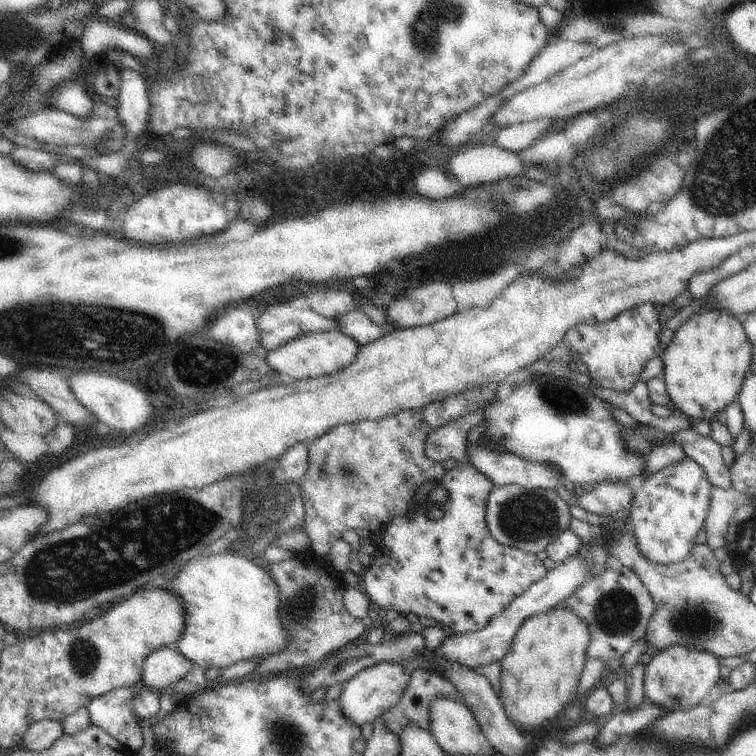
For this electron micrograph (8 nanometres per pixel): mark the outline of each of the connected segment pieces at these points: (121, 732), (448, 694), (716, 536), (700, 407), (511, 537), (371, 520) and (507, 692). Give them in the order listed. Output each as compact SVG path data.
M124 686L92 700L87 709L92 725L102 727L112 738L118 738L120 746L140 752L145 744L143 723L132 712L132 699L139 688Z
M417 669L412 674L412 680L402 696L402 700L392 707L385 715L382 722L386 728L398 737L404 726L412 724L430 733L430 702L436 698L450 698L460 701L460 692L456 686L438 674L428 669Z
M712 487L710 510L704 522L706 544L712 550L720 548L720 546L725 547L728 524L731 524L736 510L748 504L750 504L748 496L738 492L734 487L728 488L728 490Z
M716 306L708 307L695 313L675 330L674 338L670 340L666 352L662 354L662 377L665 379L673 409L687 414L690 418L711 421L716 414L730 405L738 396L746 373L752 363L753 344L748 340L744 324L728 310L718 310Z
M519 484L495 486L487 500L485 520L496 542L536 554L569 528L572 512L568 505L556 490L531 489Z
M410 409L378 421L340 424L312 443L308 470L300 480L305 510L304 529L310 537L312 553L326 558L330 546L342 536L342 532L355 530L366 534L378 530L382 524L388 524L394 517L400 518L411 508L410 502L422 484L430 480L437 484L442 482L447 473L442 463L434 462L425 452L426 438L430 432L432 428L421 411Z
M565 605L530 616L522 623L501 662L500 699L508 718L525 735L542 728L549 730L550 722L576 698L591 640L588 624Z

